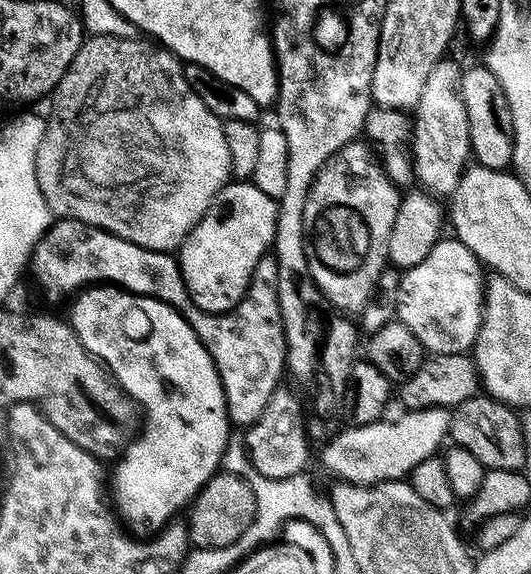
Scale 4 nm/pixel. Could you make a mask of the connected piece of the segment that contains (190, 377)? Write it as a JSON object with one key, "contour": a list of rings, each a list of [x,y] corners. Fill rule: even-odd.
{"contour":[[[91,285],[74,301],[68,322],[74,328],[76,337],[80,337],[84,349],[102,360],[103,367],[113,375],[144,415],[146,410],[144,426],[117,456],[113,464],[114,472],[111,475],[109,472],[108,487],[112,492],[113,510],[120,516],[121,522],[138,533],[153,532],[171,522],[181,507],[182,510],[189,508],[201,487],[213,475],[219,474],[232,434],[232,424],[226,413],[226,398],[218,370],[186,318],[159,299],[133,295],[113,285]]]}

